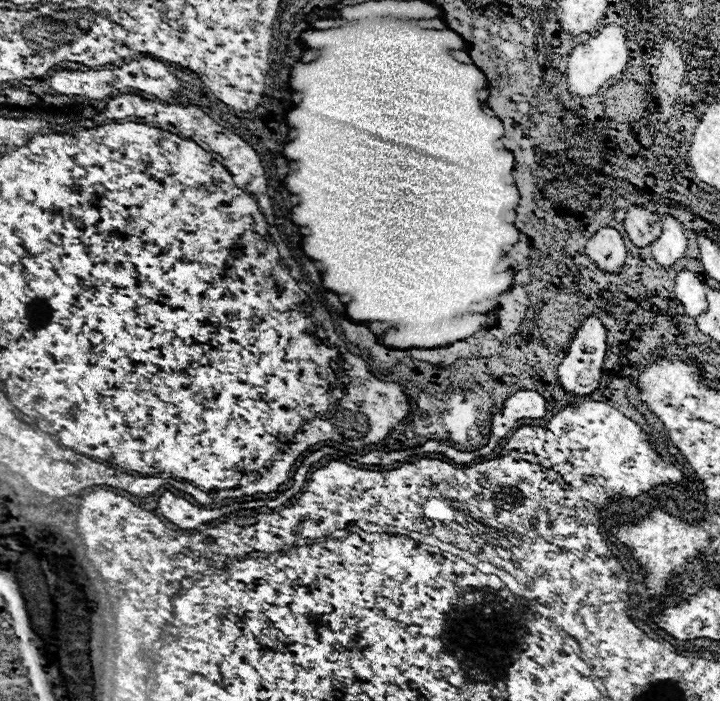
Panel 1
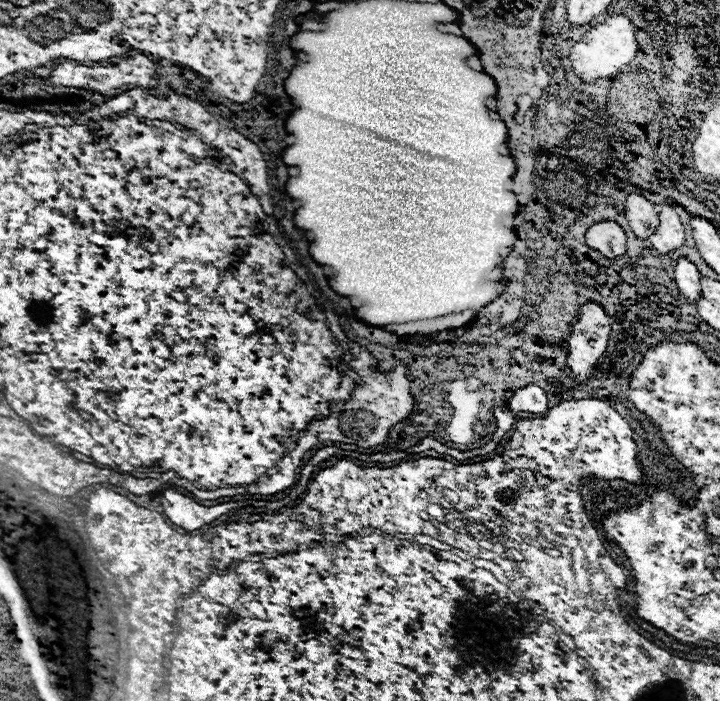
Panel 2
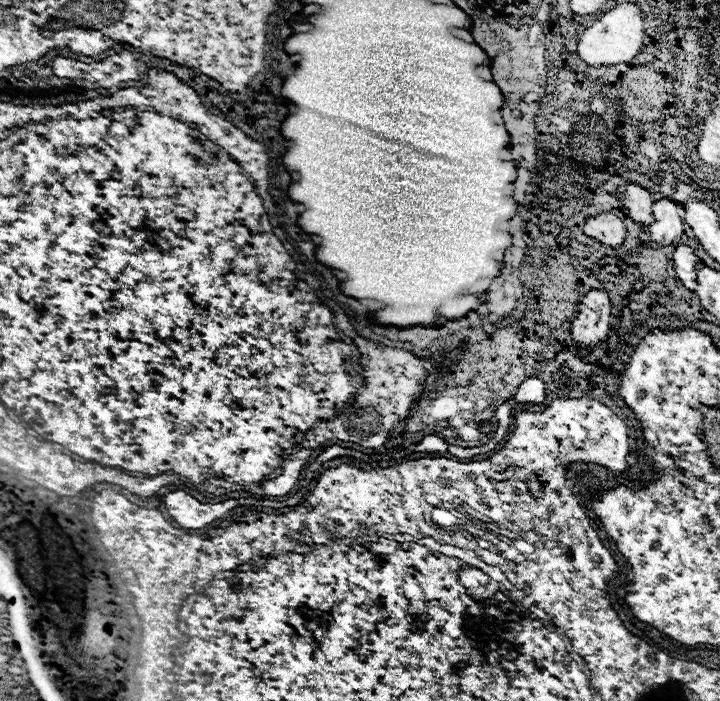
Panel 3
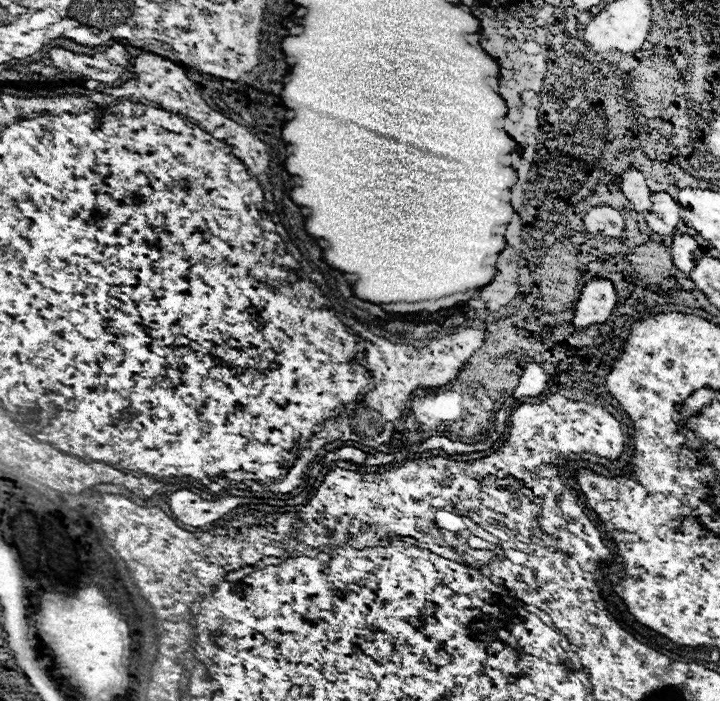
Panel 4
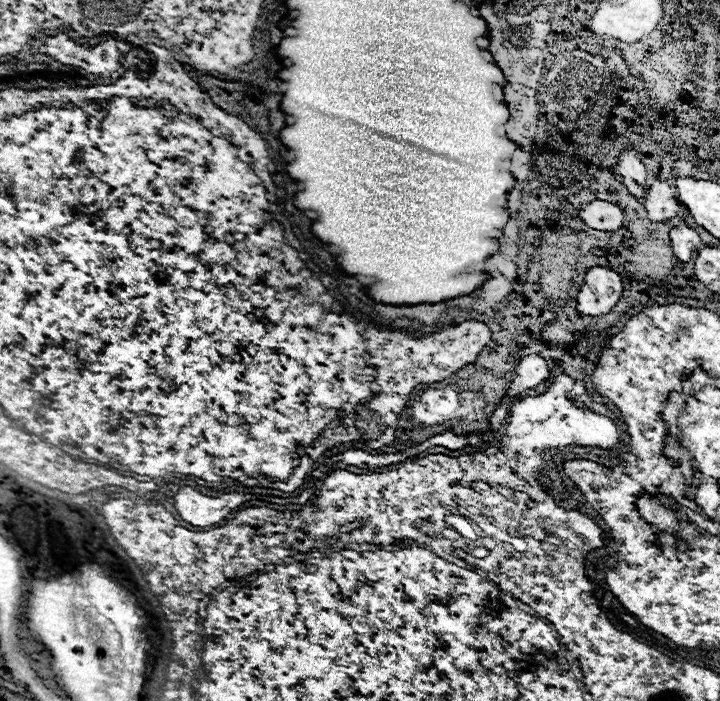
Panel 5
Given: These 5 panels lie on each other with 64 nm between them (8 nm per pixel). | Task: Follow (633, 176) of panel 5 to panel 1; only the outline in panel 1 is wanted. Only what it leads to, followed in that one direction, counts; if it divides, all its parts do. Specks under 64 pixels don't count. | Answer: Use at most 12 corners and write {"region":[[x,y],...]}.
{"region":[[630,206],[624,228],[636,246],[660,236],[660,216]]}

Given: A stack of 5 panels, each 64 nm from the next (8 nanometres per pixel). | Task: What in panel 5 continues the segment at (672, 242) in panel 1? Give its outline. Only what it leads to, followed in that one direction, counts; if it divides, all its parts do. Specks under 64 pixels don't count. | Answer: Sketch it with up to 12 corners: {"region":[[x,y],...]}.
{"region":[[654,176],[646,210],[652,220],[670,220],[680,210],[670,184]]}

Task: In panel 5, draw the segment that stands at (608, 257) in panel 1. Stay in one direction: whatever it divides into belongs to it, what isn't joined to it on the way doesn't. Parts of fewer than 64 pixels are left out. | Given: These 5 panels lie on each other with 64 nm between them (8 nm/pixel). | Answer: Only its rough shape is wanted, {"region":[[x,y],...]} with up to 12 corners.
{"region":[[592,200],[578,214],[590,228],[618,230],[622,208]]}

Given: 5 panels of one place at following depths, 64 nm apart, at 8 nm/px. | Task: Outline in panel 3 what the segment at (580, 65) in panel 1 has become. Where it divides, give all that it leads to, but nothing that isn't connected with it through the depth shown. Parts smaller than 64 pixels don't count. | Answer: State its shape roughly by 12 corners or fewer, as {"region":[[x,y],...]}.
{"region":[[636,2],[616,4],[578,40],[588,64],[630,62],[642,48]]}

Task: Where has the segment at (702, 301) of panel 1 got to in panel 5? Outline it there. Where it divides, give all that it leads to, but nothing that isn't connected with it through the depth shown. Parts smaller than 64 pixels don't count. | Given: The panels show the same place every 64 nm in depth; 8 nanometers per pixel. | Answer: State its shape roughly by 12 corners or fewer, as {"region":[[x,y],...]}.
{"region":[[686,224],[670,228],[672,250],[682,262],[702,246],[698,232]]}

